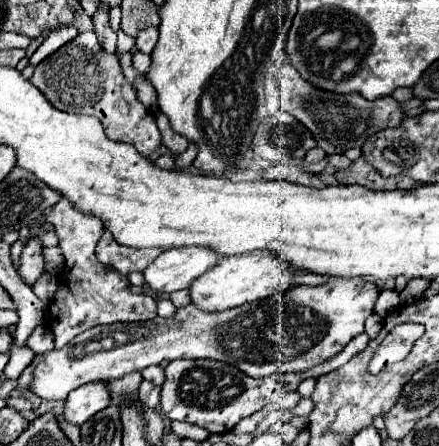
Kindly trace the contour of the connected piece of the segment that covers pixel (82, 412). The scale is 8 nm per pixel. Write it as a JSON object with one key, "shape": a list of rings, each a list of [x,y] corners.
{"shape":[[[88,383],[78,387],[68,395],[64,407],[64,419],[72,425],[82,425],[92,415],[110,405],[110,395],[106,383]]]}

